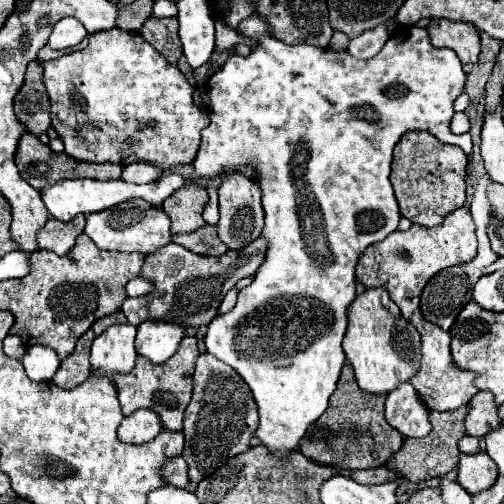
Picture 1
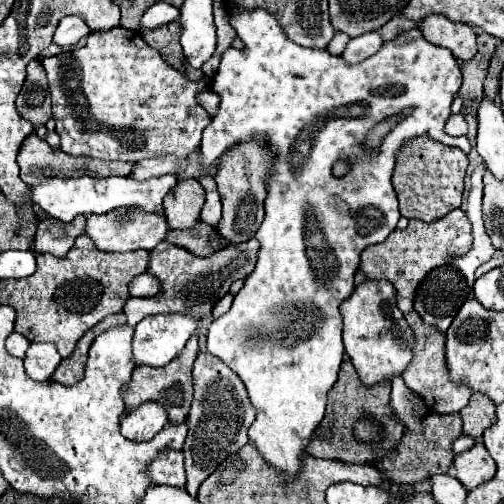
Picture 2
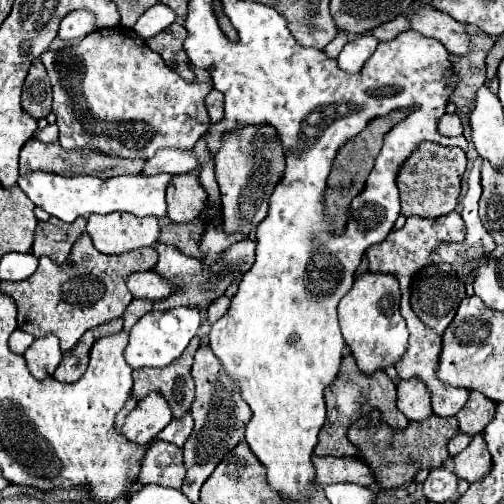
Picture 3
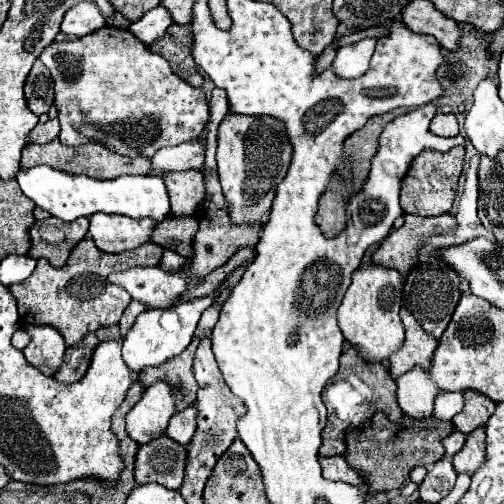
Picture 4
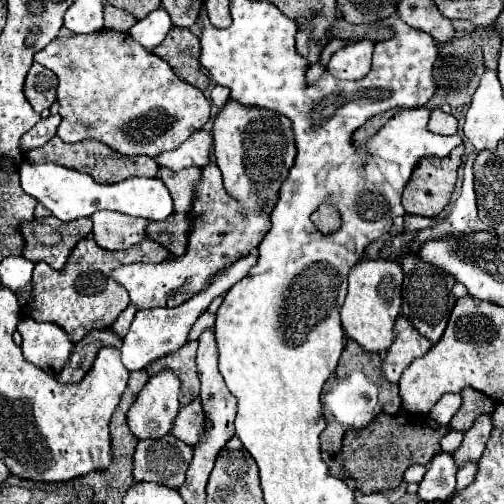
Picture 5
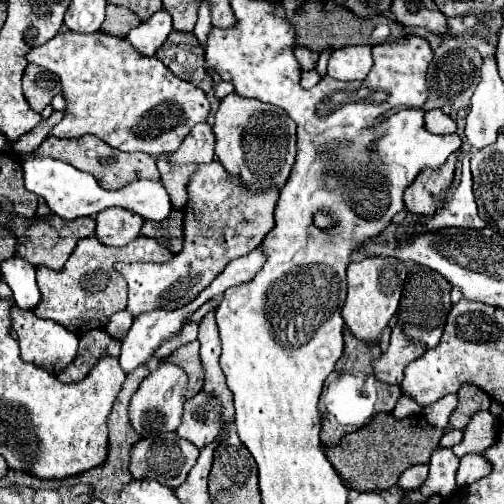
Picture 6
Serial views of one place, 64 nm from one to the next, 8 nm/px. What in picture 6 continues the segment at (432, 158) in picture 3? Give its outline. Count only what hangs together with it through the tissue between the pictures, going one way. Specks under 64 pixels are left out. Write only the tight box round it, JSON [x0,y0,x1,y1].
[404,152,458,216]

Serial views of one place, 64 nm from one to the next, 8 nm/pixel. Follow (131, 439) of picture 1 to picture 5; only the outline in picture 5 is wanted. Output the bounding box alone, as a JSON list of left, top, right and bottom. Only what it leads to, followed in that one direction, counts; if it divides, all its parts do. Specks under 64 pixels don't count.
[126,372,180,440]

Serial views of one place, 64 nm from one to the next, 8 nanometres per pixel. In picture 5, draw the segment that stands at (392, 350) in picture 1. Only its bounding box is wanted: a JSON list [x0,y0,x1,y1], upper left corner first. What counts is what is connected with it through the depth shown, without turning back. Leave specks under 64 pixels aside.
[340,260,404,354]

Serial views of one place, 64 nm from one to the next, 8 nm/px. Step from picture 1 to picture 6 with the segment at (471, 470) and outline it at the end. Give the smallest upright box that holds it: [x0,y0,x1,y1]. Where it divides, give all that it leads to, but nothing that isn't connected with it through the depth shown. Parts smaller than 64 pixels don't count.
[452,410,498,458]

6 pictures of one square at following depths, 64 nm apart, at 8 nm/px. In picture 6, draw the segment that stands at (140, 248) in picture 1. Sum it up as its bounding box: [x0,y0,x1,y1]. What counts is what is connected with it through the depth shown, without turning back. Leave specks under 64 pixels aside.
[96,208,144,246]

